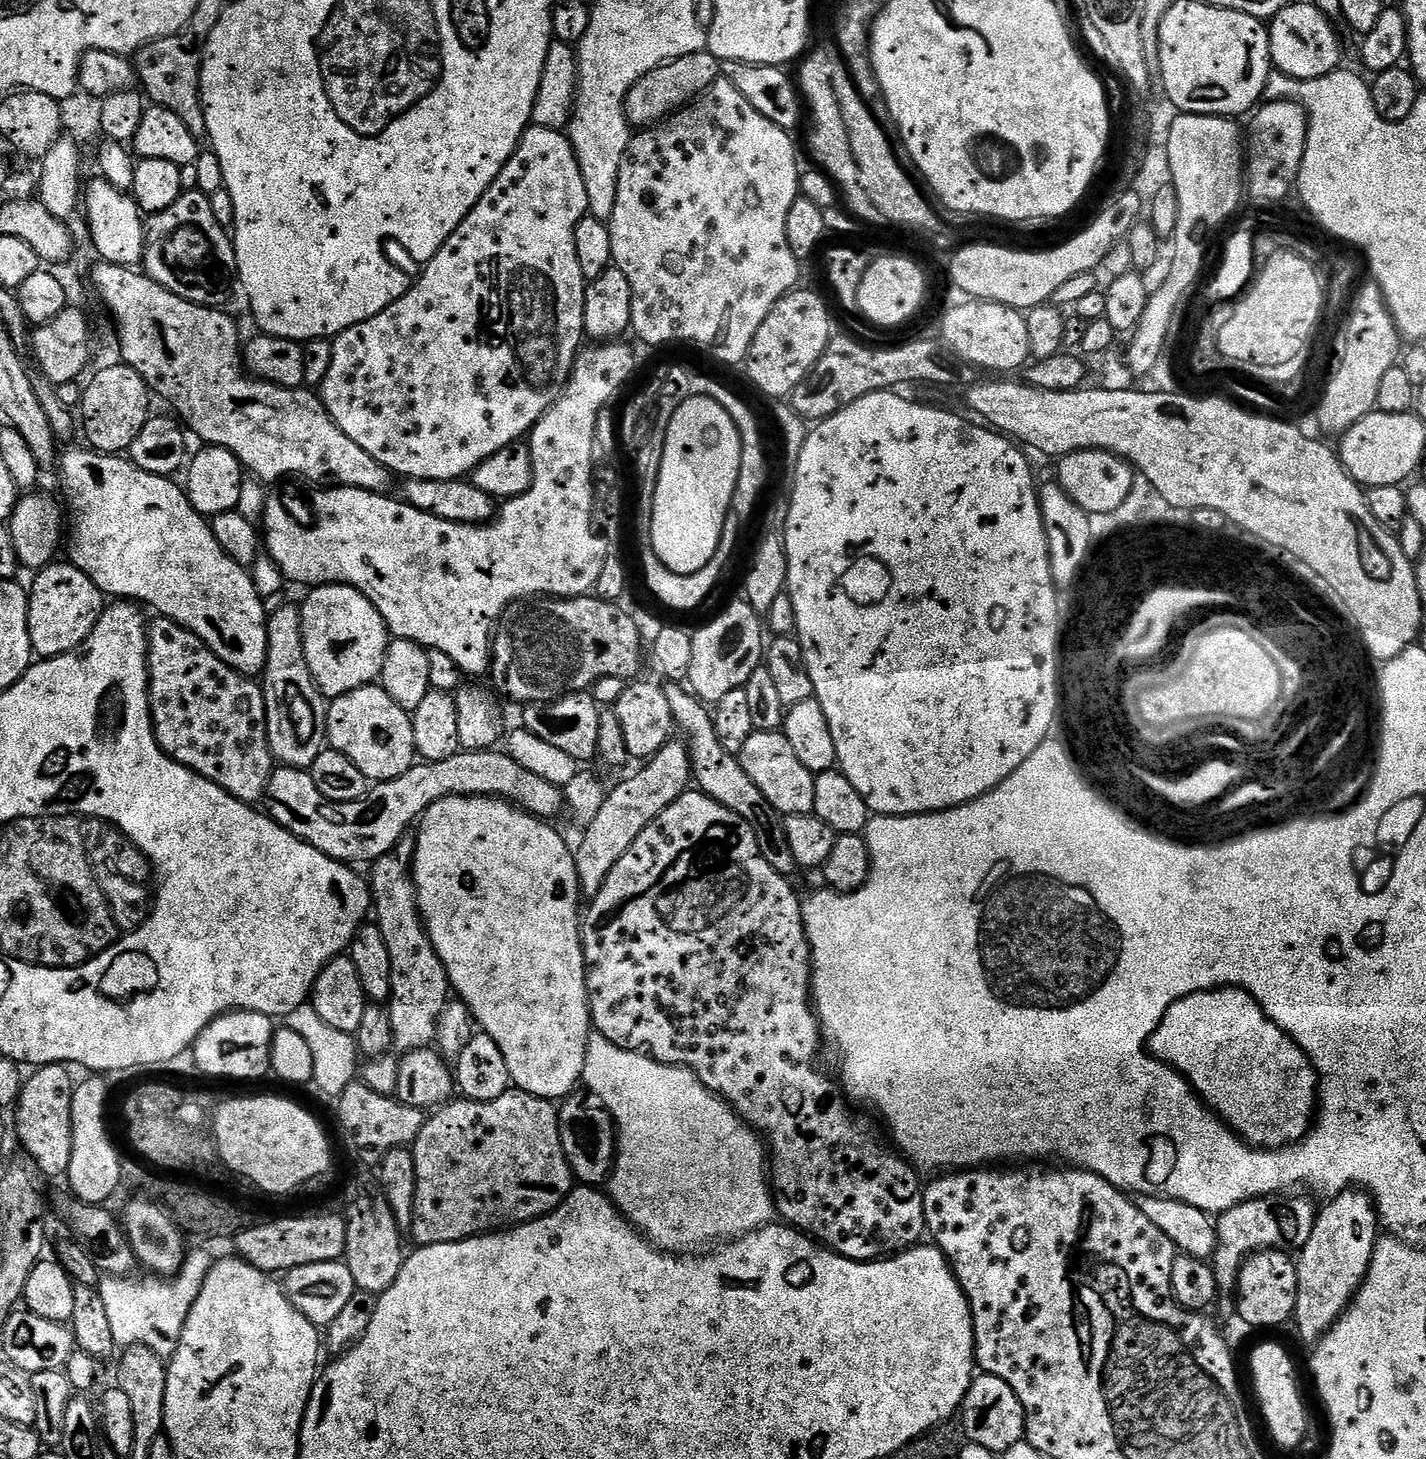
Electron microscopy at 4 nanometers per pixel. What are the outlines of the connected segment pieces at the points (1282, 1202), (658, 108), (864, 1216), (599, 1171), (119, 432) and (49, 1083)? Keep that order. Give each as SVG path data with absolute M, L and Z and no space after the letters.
M1288 1194L1283 1198L1279 1195L1266 1196L1259 1200L1242 1202L1215 1217L1216 1249L1210 1263L1214 1270L1217 1293L1232 1294L1237 1291L1239 1272L1256 1252L1276 1249L1296 1254L1302 1246L1306 1246L1310 1239L1310 1230L1314 1230L1318 1211L1317 1205L1312 1205L1307 1198L1309 1199L1304 1194Z
M707 50L669 60L668 63L650 70L650 74L646 74L629 90L628 97L624 100L624 114L633 129L653 127L661 120L668 119L679 108L692 103L717 79L718 61Z
M683 792L673 804L662 810L662 814L658 814L658 818L654 818L654 822L650 822L650 826L646 826L646 830L642 830L642 834L638 834L634 846L630 846L630 850L618 858L618 866L610 870L602 890L591 897L589 904L592 905L589 908L587 905L583 913L584 973L588 987L588 1008L592 1011L592 1027L599 1035L614 1042L614 1046L653 1056L663 1064L679 1064L690 1068L711 1092L735 1108L737 1116L759 1133L770 1149L770 1187L781 1221L806 1236L815 1237L825 1248L831 1248L839 1256L867 1261L888 1258L917 1247L925 1235L921 1173L903 1155L897 1154L876 1137L876 1128L866 1117L852 1113L853 1105L833 1077L832 1081L826 1073L819 1072L812 1065L812 1059L819 1054L822 1045L820 1022L812 1007L812 949L808 946L808 936L804 932L801 897L796 897L788 880L791 879L785 873L774 870L774 866L766 862L750 822L738 818L738 814L714 802L704 792Z
M580 1090L573 1091L571 1096L565 1097L558 1110L559 1134L573 1177L581 1185L595 1187L603 1185L615 1167L618 1138L615 1123L607 1109L596 1102L588 1104L585 1097L587 1098L587 1095Z
M117 362L102 369L89 382L88 388L86 384L78 405L78 412L81 412L79 415L82 417L82 436L84 432L85 438L88 439L85 440L87 447L109 454L127 453L134 438L142 434L142 426L146 426L150 418L148 407L152 404L151 399L153 400L153 397L142 374L138 374L138 370L134 370L129 364Z
M46 1064L35 1069L31 1077L25 1079L24 1086L20 1090L20 1098L14 1105L16 1112L16 1128L14 1124L14 1136L20 1139L19 1147L34 1158L40 1175L45 1178L51 1176L67 1177L70 1166L70 1154L74 1154L74 1126L72 1125L72 1089L74 1079L67 1067L63 1064Z

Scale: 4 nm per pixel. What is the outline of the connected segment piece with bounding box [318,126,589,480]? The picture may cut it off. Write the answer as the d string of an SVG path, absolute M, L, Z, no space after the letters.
M535 126L528 127L524 131L524 136L521 138L519 146L516 148L516 153L508 159L506 166L498 174L498 178L494 178L494 182L486 190L486 194L482 194L482 198L470 210L470 214L466 214L466 218L458 226L458 230L454 230L454 234L450 234L450 238L444 243L442 250L438 250L438 254L434 254L434 258L423 265L421 272L424 273L417 280L415 277L414 283L409 287L408 292L402 294L402 298L398 298L390 306L386 306L386 310L382 310L382 314L378 314L374 318L366 318L366 322L358 322L358 326L350 326L350 330L346 330L341 336L337 336L332 340L334 358L330 360L329 373L326 374L326 378L318 386L318 395L342 432L354 442L358 442L358 446L362 446L362 450L366 450L366 454L370 454L370 458L378 458L378 462L382 462L382 466L389 468L397 477L409 480L459 480L471 474L482 462L486 462L486 458L490 458L490 454L498 454L498 450L502 450L502 446L510 446L511 444L523 441L531 433L533 426L546 414L548 407L555 404L557 398L564 394L564 388L568 385L568 379L572 376L572 367L576 365L576 357L582 348L580 340L583 341L585 339L584 289L586 281L582 272L582 266L578 260L576 227L580 219L586 215L589 215L586 182L582 178L582 170L578 166L576 155L572 149L572 143L568 140L567 135L563 131L556 131L554 129Z

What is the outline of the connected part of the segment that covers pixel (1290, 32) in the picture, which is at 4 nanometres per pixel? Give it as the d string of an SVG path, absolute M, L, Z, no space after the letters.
M1293 2L1290 6L1283 8L1280 13L1272 17L1267 25L1268 41L1270 42L1270 54L1277 73L1289 76L1295 80L1313 80L1322 78L1326 74L1337 71L1340 64L1340 40L1336 37L1337 25L1332 23L1319 12L1311 2Z

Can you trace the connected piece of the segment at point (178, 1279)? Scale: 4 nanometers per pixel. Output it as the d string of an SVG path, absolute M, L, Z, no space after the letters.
M189 1251L180 1271L172 1279L129 1278L126 1276L104 1276L98 1285L102 1303L106 1305L106 1315L110 1321L110 1331L118 1346L141 1344L150 1346L154 1354L170 1358L180 1345L182 1326L206 1282L206 1274L212 1269L214 1256L208 1252Z

